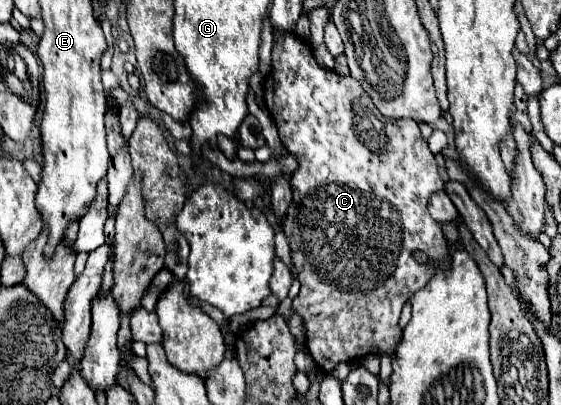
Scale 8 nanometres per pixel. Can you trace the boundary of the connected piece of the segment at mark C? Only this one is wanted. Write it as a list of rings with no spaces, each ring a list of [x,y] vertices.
[[[281,31],[275,33],[275,45],[273,45],[273,69],[265,81],[265,105],[277,125],[279,131],[279,139],[285,145],[285,149],[297,159],[297,169],[291,173],[291,191],[293,191],[293,201],[289,205],[285,223],[283,223],[283,231],[285,237],[289,241],[291,247],[291,257],[297,269],[297,277],[301,281],[301,291],[299,295],[293,299],[293,309],[297,311],[297,315],[303,319],[305,323],[305,337],[307,337],[307,349],[309,355],[313,357],[313,361],[317,363],[319,371],[323,373],[331,373],[339,363],[347,363],[359,357],[365,357],[369,353],[375,355],[395,355],[395,347],[401,341],[401,327],[399,327],[399,315],[403,305],[407,303],[407,299],[419,291],[421,287],[425,287],[425,283],[429,281],[429,277],[433,275],[435,269],[431,269],[429,265],[419,265],[415,261],[415,251],[423,251],[427,253],[427,257],[439,259],[441,267],[449,265],[449,253],[447,253],[447,241],[443,237],[441,225],[437,221],[433,221],[427,213],[427,201],[429,195],[435,191],[443,189],[443,181],[437,173],[437,163],[433,153],[429,151],[427,141],[421,137],[419,133],[419,125],[413,119],[391,119],[379,113],[379,109],[373,105],[373,101],[369,99],[369,95],[365,93],[365,89],[361,87],[361,83],[353,77],[341,77],[335,71],[327,71],[321,69],[311,53],[311,47],[307,41],[297,39],[295,33],[291,31]]]

